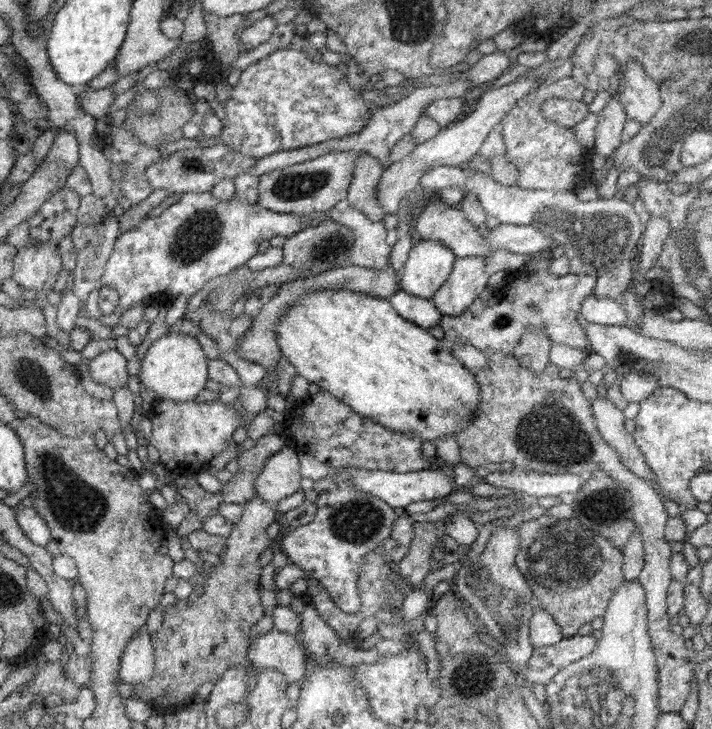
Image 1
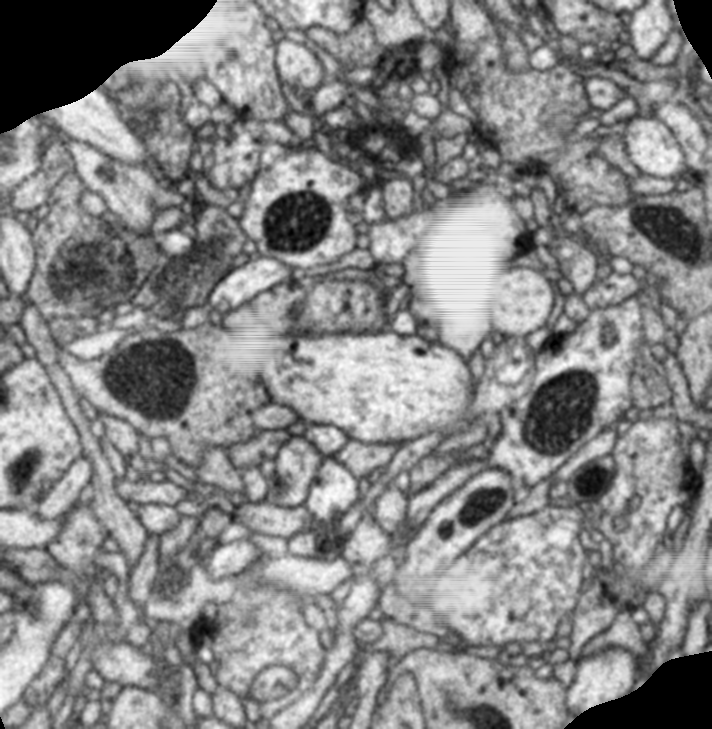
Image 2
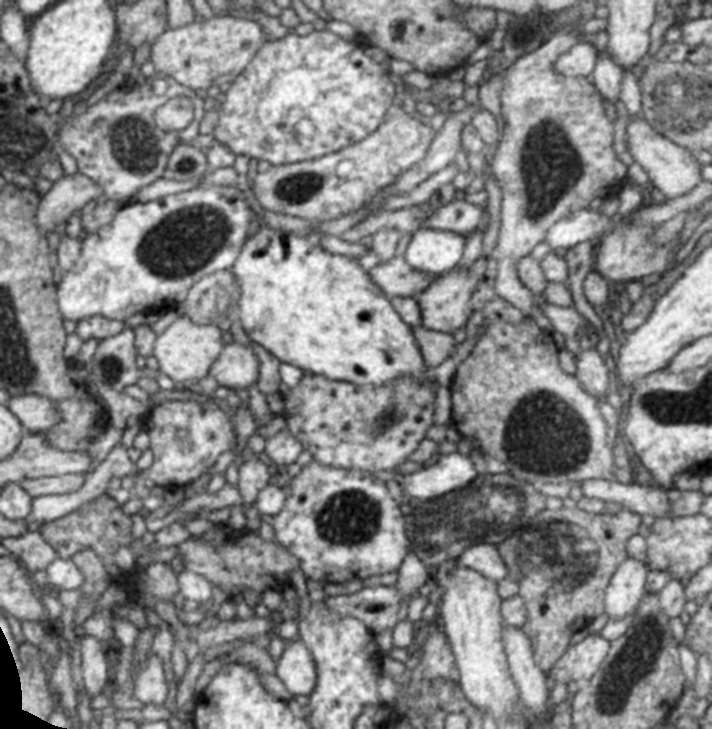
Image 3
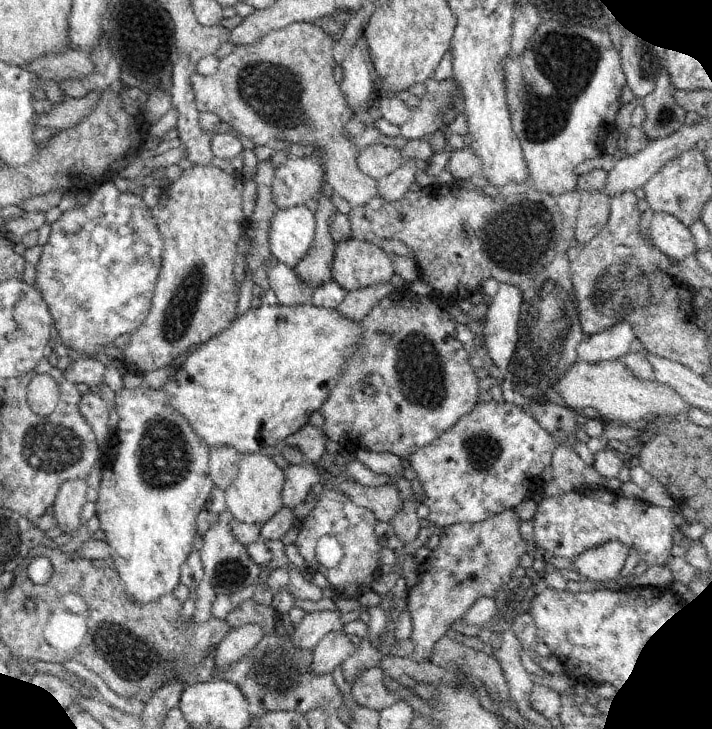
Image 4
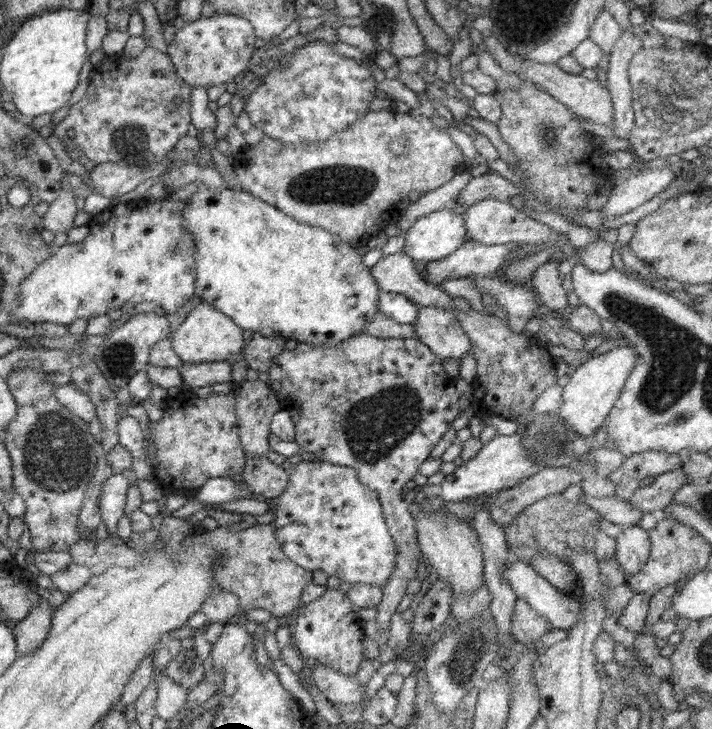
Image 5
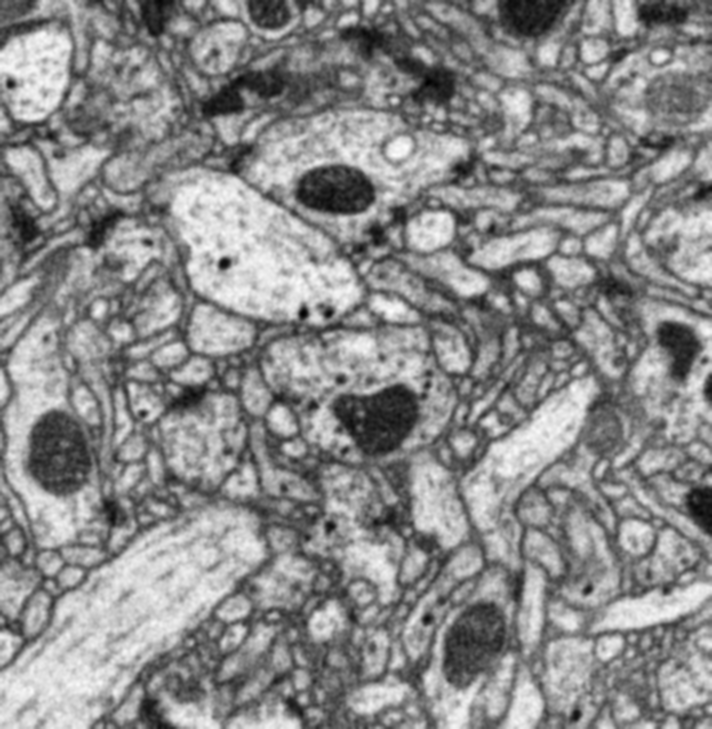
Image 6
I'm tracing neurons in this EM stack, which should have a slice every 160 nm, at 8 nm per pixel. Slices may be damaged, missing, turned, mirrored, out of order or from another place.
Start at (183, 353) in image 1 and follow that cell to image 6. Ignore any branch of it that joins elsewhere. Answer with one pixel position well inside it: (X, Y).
(212, 332)

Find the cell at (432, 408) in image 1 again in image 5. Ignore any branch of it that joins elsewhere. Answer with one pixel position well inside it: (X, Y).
(273, 275)

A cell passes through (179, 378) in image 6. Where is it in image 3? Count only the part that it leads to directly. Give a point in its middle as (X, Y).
(238, 367)

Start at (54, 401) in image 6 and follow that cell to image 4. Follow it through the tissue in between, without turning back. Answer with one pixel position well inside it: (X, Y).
(277, 675)

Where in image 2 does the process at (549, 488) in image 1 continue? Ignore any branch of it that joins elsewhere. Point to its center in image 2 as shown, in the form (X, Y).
(88, 347)

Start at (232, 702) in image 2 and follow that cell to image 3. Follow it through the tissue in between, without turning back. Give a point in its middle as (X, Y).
(608, 76)

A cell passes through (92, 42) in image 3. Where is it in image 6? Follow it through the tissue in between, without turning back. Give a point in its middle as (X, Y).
(32, 71)

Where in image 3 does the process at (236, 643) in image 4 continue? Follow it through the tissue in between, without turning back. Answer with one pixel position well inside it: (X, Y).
(38, 414)

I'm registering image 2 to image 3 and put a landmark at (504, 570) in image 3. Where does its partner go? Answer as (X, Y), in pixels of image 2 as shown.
(138, 236)

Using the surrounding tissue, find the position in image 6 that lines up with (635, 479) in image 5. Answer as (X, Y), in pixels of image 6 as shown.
(635, 479)

